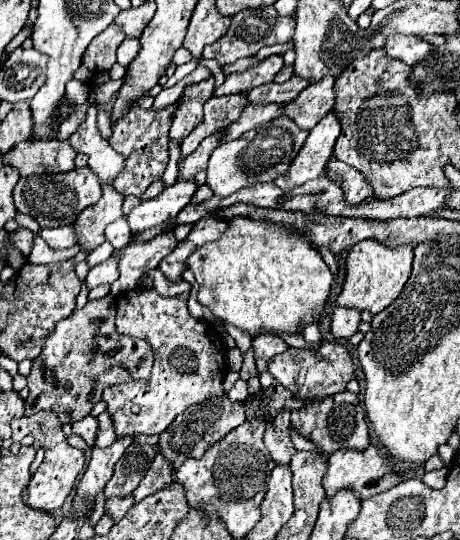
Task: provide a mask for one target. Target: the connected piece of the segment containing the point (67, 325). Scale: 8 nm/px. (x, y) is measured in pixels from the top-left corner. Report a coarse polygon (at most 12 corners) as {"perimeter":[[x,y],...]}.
{"perimeter":[[116,299],[60,321],[28,375],[26,415],[88,415],[148,379],[152,349],[114,327]]}

